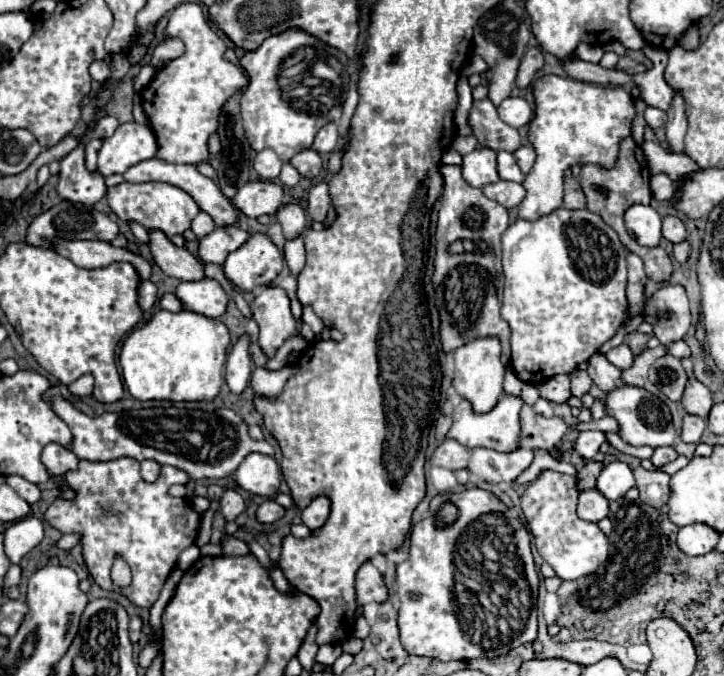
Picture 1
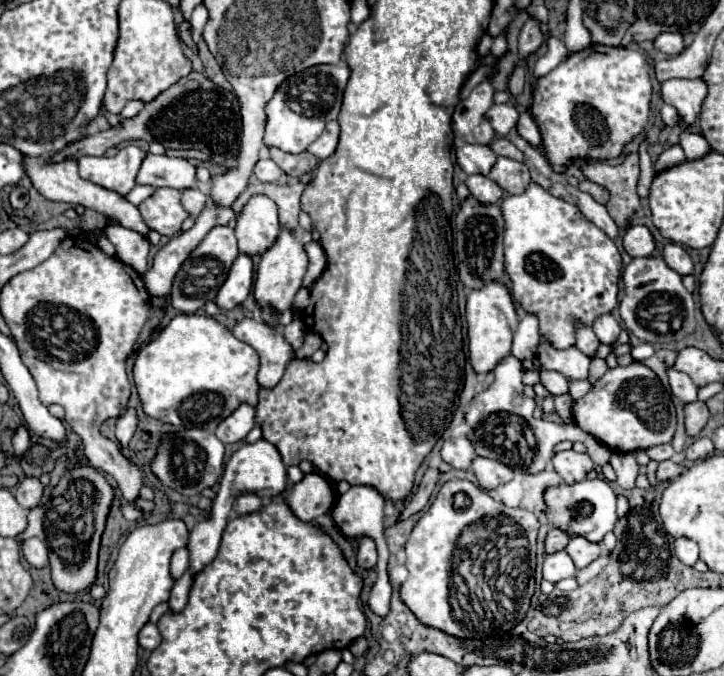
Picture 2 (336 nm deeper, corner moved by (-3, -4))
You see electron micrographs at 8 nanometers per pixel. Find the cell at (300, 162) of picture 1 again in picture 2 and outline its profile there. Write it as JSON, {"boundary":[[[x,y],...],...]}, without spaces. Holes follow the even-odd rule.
{"boundary":[[[272,147],[270,157],[290,177],[300,177],[300,175],[306,175],[306,173],[312,173],[318,167],[318,159],[308,151],[292,155],[292,153],[284,153],[284,151]]]}

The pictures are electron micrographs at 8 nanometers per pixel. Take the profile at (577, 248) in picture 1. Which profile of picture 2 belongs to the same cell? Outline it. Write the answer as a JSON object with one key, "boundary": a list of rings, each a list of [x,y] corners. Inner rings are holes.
{"boundary":[[[530,183],[530,187],[522,193],[522,195],[508,195],[506,199],[502,199],[502,215],[504,215],[504,221],[506,221],[506,231],[504,231],[504,269],[512,281],[512,297],[514,301],[530,315],[536,315],[538,321],[540,321],[540,335],[550,343],[554,345],[554,349],[568,349],[568,347],[574,347],[576,345],[576,329],[578,325],[592,325],[600,315],[606,315],[606,313],[612,313],[616,307],[618,307],[618,281],[620,281],[620,269],[622,269],[622,257],[620,257],[620,251],[618,247],[614,245],[612,239],[608,239],[594,223],[586,221],[582,217],[582,213],[578,211],[576,205],[570,205],[554,195],[550,195],[548,191],[544,191],[540,185],[536,183]]]}

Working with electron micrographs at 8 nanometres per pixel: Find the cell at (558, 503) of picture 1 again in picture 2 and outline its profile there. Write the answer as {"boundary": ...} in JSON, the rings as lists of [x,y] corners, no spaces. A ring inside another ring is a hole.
{"boundary":[[[556,551],[556,553],[548,553],[544,557],[544,579],[548,579],[550,583],[558,583],[560,579],[566,577],[576,577],[578,567],[574,565],[572,557],[566,551]]]}

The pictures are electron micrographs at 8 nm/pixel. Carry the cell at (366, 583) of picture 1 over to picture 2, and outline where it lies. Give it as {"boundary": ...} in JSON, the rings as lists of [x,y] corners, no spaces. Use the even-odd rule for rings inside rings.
{"boundary":[[[362,539],[356,555],[360,569],[376,569],[376,545],[372,539]]]}

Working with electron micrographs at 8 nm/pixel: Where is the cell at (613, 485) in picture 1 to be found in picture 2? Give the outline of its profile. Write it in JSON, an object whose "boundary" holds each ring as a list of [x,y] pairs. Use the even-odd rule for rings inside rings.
{"boundary":[[[596,477],[578,481],[574,485],[552,487],[544,493],[544,499],[548,503],[548,521],[552,521],[554,527],[560,527],[570,535],[584,535],[590,541],[602,541],[602,537],[612,531],[614,523],[618,521],[616,493],[606,479]]]}

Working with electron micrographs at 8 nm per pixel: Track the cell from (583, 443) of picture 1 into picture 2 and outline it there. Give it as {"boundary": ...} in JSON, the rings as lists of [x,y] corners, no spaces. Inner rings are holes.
{"boundary":[[[574,449],[556,453],[554,459],[554,469],[558,471],[558,475],[566,481],[566,483],[576,483],[586,479],[586,475],[594,469],[594,463],[590,459],[588,453],[576,453]]]}

